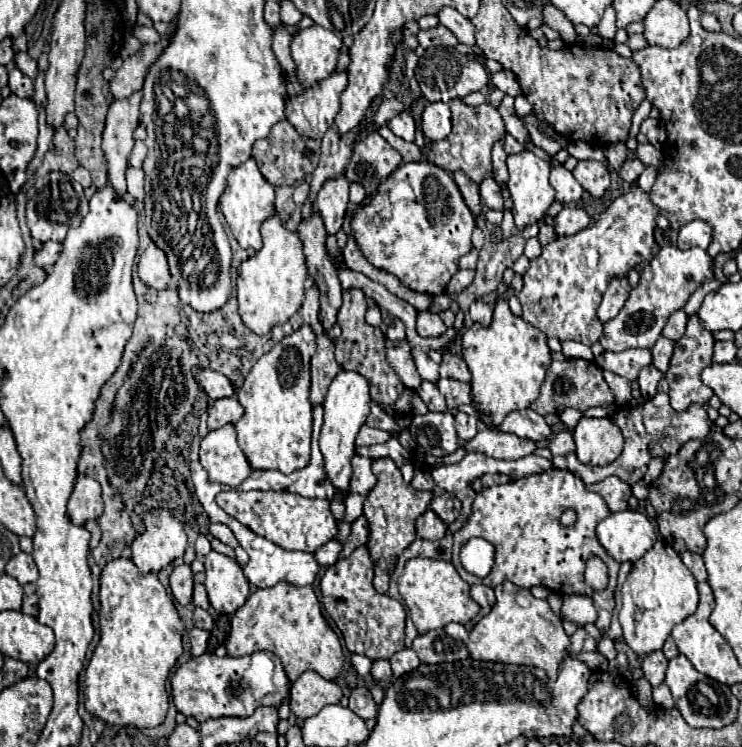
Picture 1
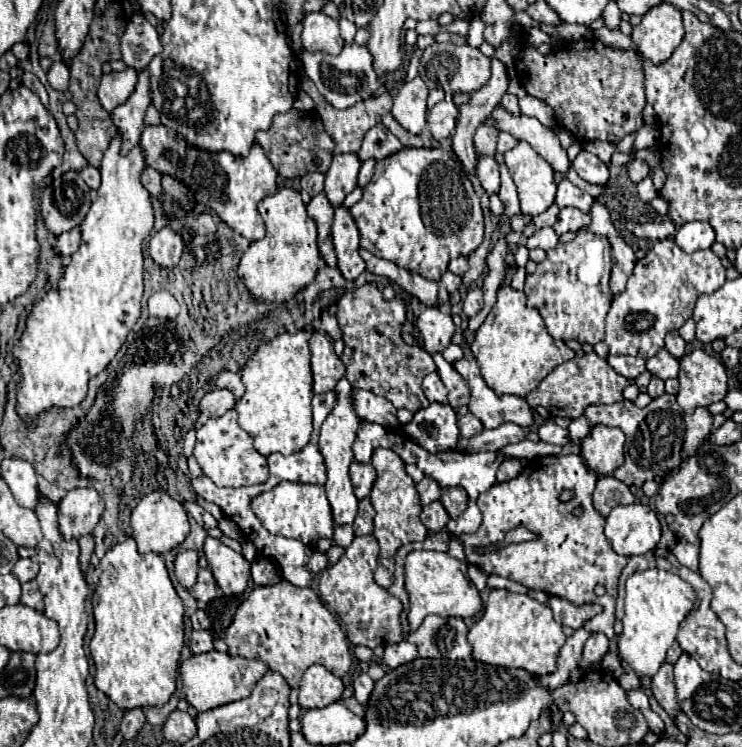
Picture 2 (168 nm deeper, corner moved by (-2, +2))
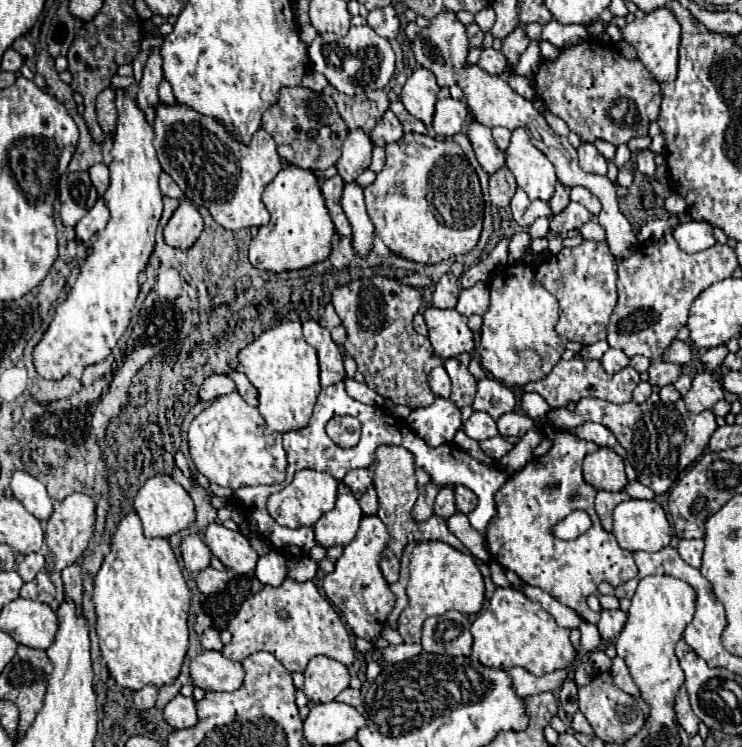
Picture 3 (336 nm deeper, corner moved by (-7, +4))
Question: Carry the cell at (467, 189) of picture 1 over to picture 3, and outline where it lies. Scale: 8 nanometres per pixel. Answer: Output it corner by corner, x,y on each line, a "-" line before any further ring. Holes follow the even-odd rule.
518,27
516,31
512,31
512,33
502,41
502,53
504,53
506,61
508,61
506,73
512,73
512,71
514,71
514,67
518,65
520,55
526,51
528,43
530,43
530,39
524,35
522,27

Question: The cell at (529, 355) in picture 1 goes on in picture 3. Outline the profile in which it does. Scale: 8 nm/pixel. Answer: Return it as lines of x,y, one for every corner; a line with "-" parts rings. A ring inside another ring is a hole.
526,263
506,265
490,281
490,307
480,333
482,367
508,387
522,387
546,377
566,351
566,339
554,331
556,321
558,301
536,281
534,269

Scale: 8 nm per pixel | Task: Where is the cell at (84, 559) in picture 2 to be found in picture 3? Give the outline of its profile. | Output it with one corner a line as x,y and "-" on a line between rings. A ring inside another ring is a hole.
80,561
62,569
62,581
64,581
66,599
80,605
82,603
82,565

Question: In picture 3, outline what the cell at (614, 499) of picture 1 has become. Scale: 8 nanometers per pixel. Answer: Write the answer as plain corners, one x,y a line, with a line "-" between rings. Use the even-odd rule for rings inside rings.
598,491
596,495
596,513
606,531
612,531
612,511
618,503
628,501
630,495
626,491

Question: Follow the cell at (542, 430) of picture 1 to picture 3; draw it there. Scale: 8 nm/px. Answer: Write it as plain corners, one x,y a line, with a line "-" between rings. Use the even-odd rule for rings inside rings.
492,377
478,379
478,393
472,403
474,411
484,411
496,421
504,413
512,413
514,407
516,407
516,397
506,385
494,381

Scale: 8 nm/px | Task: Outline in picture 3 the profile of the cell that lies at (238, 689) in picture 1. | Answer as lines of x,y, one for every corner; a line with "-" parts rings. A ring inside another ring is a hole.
202,651
190,661
190,677
204,691
236,691
242,687
244,669
240,661
230,661
220,651

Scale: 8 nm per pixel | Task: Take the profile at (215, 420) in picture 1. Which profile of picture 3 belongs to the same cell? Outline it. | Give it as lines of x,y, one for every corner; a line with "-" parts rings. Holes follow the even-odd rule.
212,375
200,385
200,399
212,403
214,399
232,393
236,387
228,375

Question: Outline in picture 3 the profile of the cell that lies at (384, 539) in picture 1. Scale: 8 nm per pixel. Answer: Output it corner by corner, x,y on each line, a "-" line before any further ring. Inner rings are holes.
382,445
382,447
376,449
376,455
374,455
374,489
378,493
378,503
380,503
378,517
382,519
382,523
386,525
386,529
390,533
390,541
388,541
386,549
382,551
382,559
380,559
380,569
382,569
384,579
388,583
396,583
398,581
398,569
400,569
402,551
404,551
404,547
408,545
410,539
416,539
414,533
418,529
430,531
430,539
434,539
434,541
442,541
442,543
448,543
450,547
454,547
458,551
466,551
466,547
448,531
444,519
430,517
424,523
416,523
414,521
412,507
414,507
416,499
418,499
418,485
416,485
416,479
412,483
412,477
416,477
412,473
412,463
414,463
414,457
404,447

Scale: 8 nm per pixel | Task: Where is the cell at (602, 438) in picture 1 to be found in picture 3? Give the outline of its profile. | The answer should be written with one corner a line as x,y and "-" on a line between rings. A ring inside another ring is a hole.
600,447
598,451
586,455
584,459
584,479
596,489
620,491
626,485
624,459
610,447

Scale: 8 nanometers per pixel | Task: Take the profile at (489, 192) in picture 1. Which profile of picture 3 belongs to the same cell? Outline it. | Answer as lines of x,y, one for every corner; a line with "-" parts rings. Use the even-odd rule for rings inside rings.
470,121
468,137
472,141
472,147
474,147
478,163
482,165
482,169
488,175
500,171
506,165
504,151
500,151
498,145
494,145
494,137
492,137
490,127
486,127
486,125
478,123
478,121

